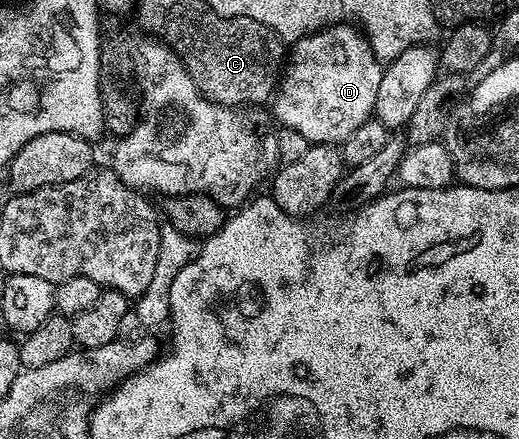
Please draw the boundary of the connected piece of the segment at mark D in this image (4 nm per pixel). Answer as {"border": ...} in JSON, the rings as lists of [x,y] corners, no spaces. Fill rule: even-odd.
{"border":[[[328,25],[323,28],[322,31],[315,31],[311,35],[304,35],[303,38],[296,41],[296,43],[290,44],[289,47],[289,54],[286,56],[285,59],[285,66],[281,72],[282,78],[280,78],[277,84],[277,90],[273,96],[273,104],[275,103],[275,115],[280,120],[278,121],[282,126],[288,127],[289,129],[295,129],[297,133],[301,133],[301,137],[305,137],[307,139],[308,144],[330,144],[330,145],[339,145],[342,144],[344,139],[347,139],[351,136],[359,126],[365,122],[366,119],[372,118],[375,113],[375,102],[377,101],[377,88],[381,86],[381,77],[383,76],[383,69],[384,64],[376,58],[375,54],[373,53],[371,46],[367,44],[367,36],[363,34],[362,30],[356,29],[354,26],[351,25]]]}

